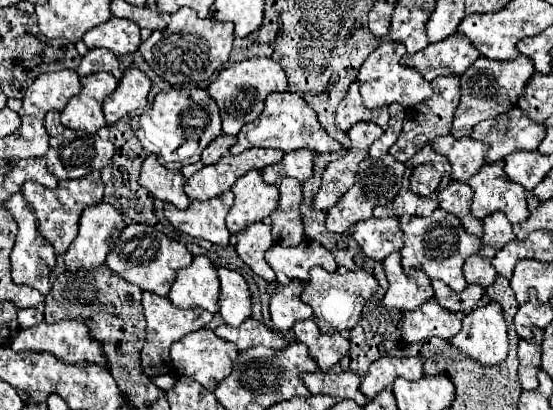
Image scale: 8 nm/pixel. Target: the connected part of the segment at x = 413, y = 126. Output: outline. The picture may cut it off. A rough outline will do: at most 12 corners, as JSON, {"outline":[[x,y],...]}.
{"outline":[[459,76],[431,82],[433,96],[407,110],[389,154],[407,162],[449,134]]}

